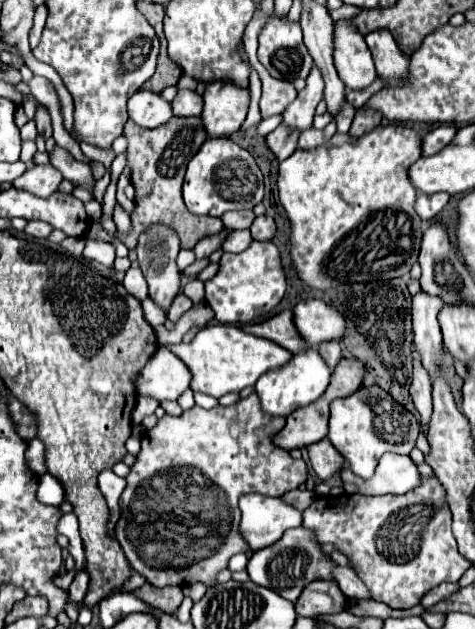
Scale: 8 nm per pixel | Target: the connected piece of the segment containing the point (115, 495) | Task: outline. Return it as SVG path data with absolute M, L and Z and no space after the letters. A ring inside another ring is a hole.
M106 469L106 471L102 471L98 475L98 487L100 487L100 491L106 497L108 507L110 507L110 523L108 525L110 525L110 531L112 531L114 523L120 517L120 505L118 505L118 501L120 501L122 491L126 489L126 479L122 479L122 477L118 477L118 475L114 475L112 471Z

